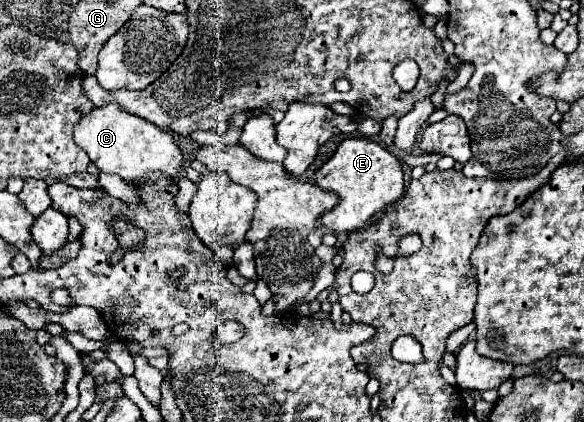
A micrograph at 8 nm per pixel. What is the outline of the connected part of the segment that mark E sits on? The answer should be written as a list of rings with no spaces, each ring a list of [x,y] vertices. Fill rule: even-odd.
[[[349,137],[341,141],[327,163],[317,169],[315,183],[339,197],[339,203],[323,217],[319,217],[319,223],[335,233],[351,233],[363,229],[377,211],[397,201],[403,195],[405,187],[399,159],[377,141],[367,137]]]

